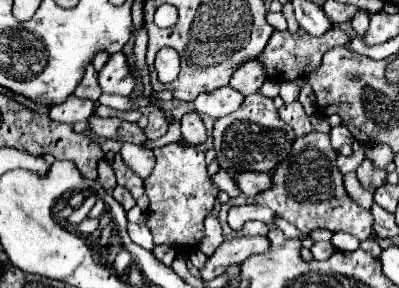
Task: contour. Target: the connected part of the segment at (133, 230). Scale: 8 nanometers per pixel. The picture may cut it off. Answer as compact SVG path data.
M128 223L128 235L134 243L138 243L140 247L144 249L152 249L154 243L152 243L152 235L148 231L146 225L138 225L138 223Z

